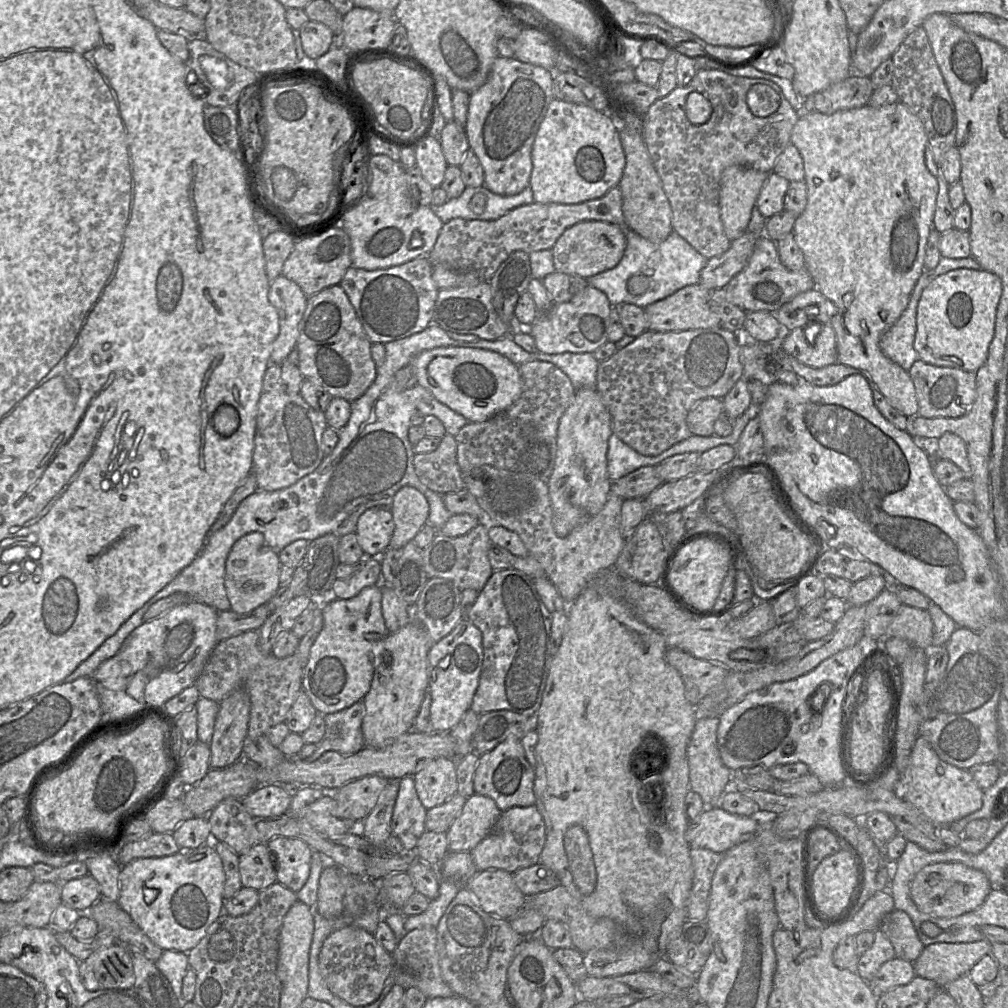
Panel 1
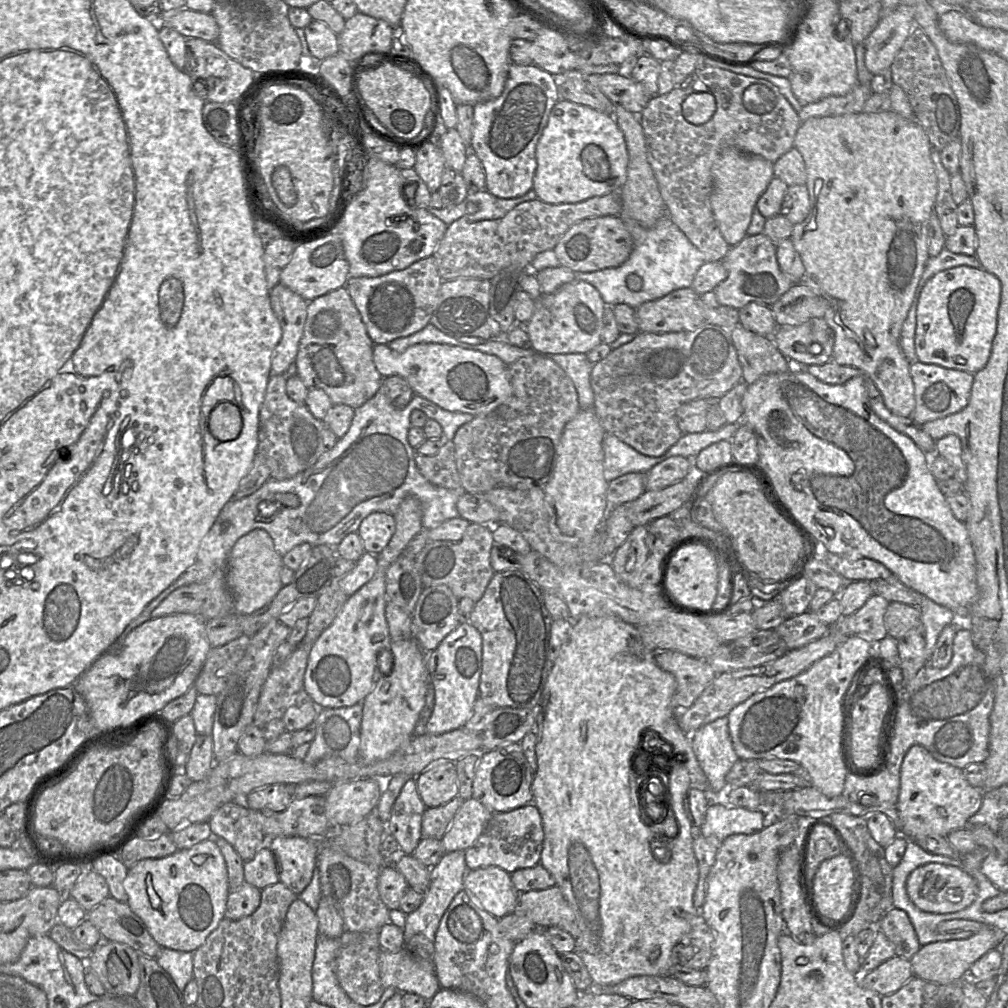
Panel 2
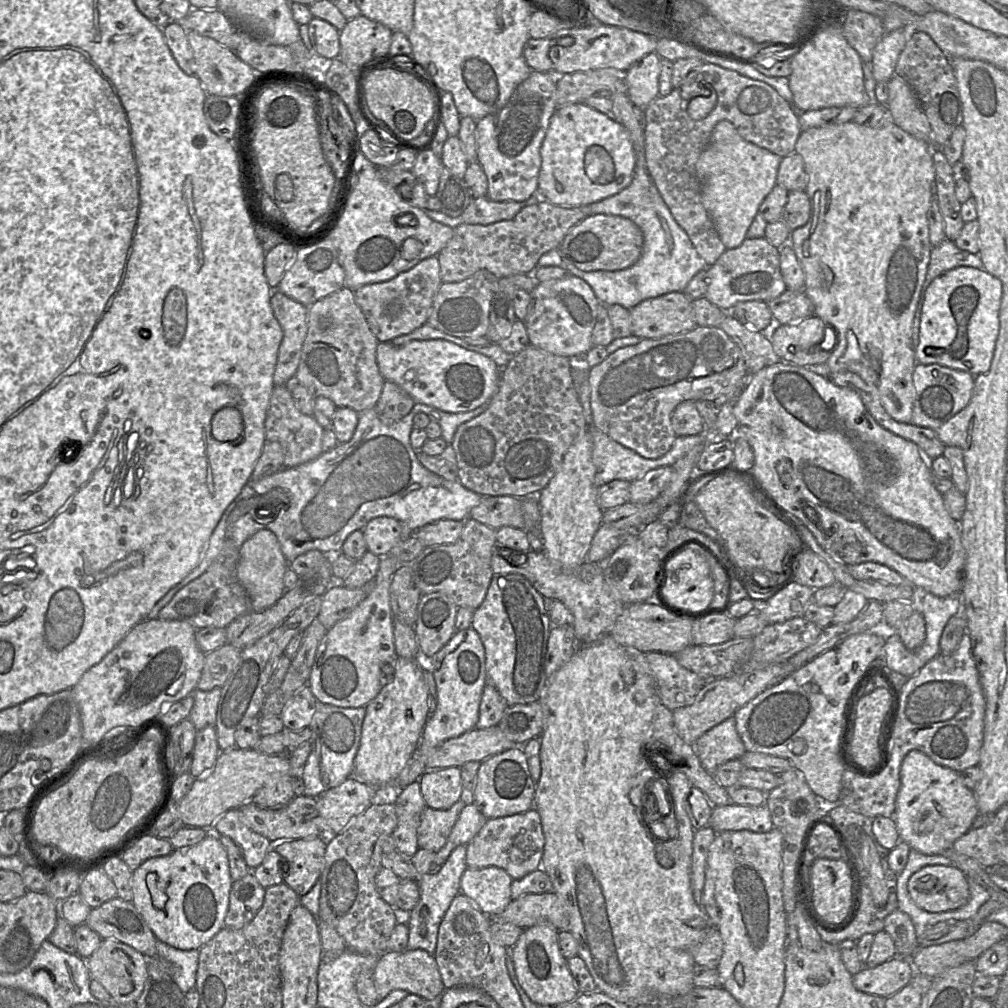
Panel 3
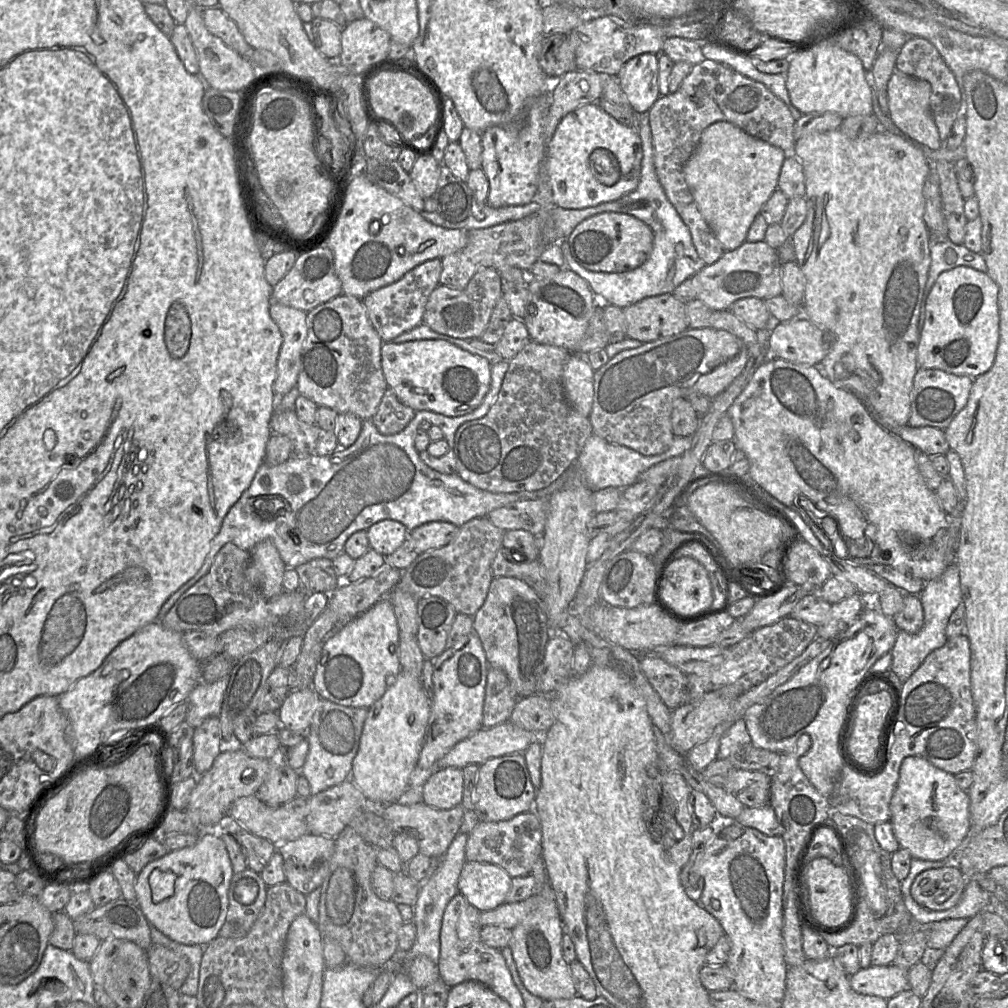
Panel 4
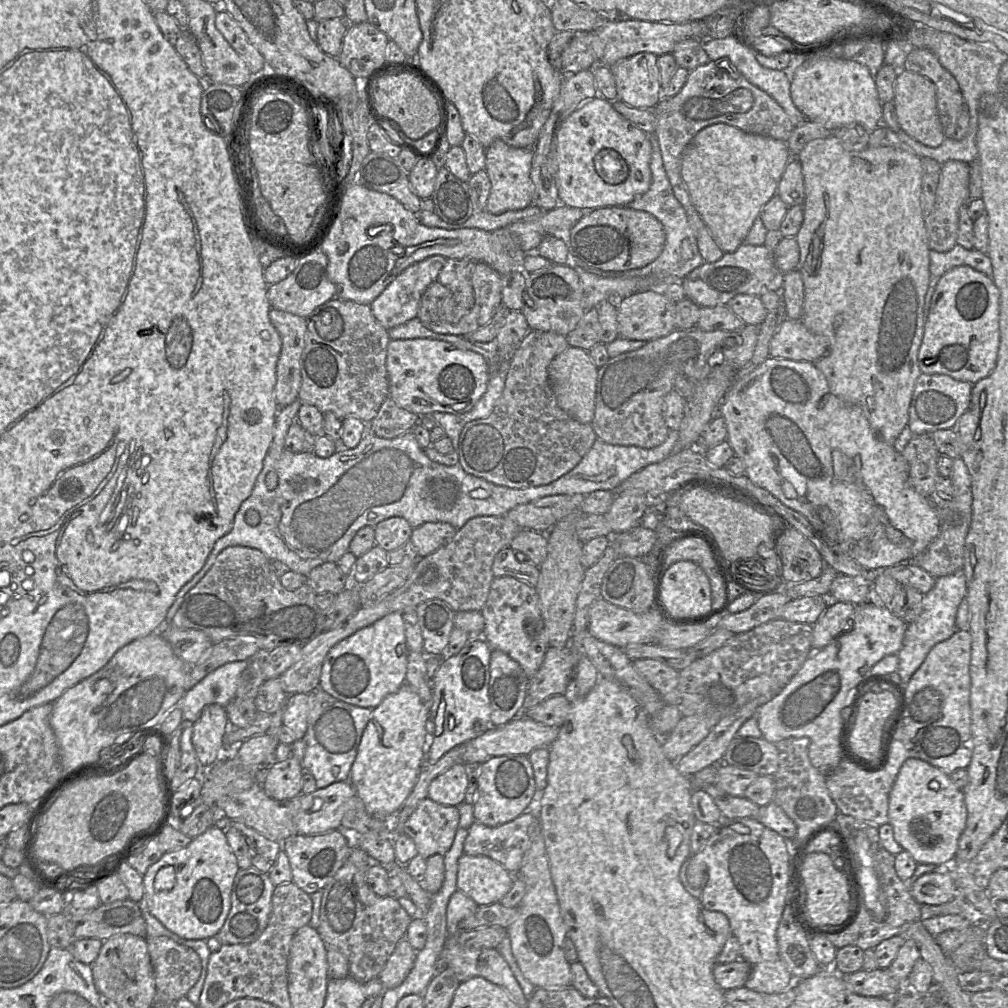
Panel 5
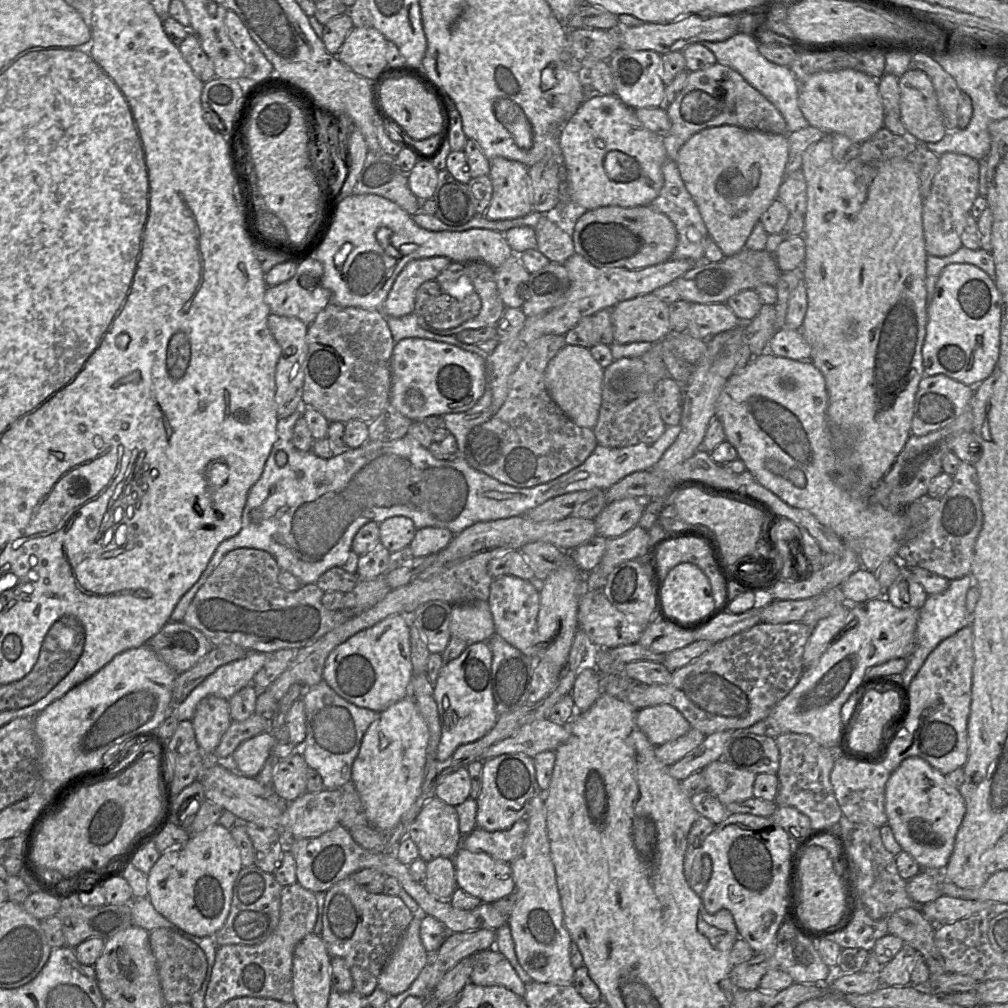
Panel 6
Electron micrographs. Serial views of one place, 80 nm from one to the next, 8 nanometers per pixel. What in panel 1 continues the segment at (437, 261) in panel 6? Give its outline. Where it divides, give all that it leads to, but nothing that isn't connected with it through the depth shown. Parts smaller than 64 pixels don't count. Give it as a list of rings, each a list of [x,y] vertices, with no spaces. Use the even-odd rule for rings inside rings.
[[[418,257],[404,264],[387,269],[367,271],[351,266],[340,282],[363,329],[373,343],[389,343],[422,332],[433,322],[433,312],[438,296],[438,287],[432,278],[433,264],[428,257]]]

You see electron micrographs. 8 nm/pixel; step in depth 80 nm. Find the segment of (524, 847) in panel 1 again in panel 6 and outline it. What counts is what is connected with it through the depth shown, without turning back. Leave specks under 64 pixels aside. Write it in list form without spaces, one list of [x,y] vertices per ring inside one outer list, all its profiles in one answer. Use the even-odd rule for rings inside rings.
[[[526,818],[519,819],[508,830],[489,832],[476,827],[468,835],[463,835],[461,848],[471,852],[484,852],[510,864],[522,852],[527,828]]]

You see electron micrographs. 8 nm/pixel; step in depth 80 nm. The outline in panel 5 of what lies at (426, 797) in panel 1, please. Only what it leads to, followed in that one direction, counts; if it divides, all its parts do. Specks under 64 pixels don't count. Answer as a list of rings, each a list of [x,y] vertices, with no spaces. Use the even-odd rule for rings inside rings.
[[[455,764],[432,780],[427,798],[442,805],[458,806],[464,802],[467,784],[465,764]]]

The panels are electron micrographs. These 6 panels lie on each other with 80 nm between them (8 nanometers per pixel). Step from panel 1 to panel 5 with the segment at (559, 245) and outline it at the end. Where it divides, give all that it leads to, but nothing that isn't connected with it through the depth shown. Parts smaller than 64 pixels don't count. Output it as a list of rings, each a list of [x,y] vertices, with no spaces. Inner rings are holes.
[[[606,206],[585,214],[570,230],[568,244],[573,258],[585,269],[625,272],[654,261],[662,252],[666,235],[652,214],[628,206]]]

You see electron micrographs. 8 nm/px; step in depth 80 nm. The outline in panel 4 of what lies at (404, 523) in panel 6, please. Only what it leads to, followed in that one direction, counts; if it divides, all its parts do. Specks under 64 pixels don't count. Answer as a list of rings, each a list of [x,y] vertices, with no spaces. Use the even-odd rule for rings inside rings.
[[[382,520],[367,530],[370,549],[383,556],[394,553],[409,536],[406,527],[395,520]]]

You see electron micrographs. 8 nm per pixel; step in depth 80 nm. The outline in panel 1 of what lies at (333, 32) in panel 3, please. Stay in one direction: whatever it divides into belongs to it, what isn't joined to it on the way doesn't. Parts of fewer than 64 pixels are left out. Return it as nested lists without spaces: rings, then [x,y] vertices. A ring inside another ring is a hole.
[[[308,20],[299,30],[302,48],[305,54],[312,59],[324,55],[337,41],[330,28],[315,20]]]

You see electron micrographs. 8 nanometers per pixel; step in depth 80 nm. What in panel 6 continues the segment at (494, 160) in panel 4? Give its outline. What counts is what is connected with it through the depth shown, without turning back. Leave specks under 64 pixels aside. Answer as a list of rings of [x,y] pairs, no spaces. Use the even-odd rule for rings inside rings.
[[[504,157],[489,160],[493,192],[484,216],[504,220],[529,214],[533,210],[529,167]]]

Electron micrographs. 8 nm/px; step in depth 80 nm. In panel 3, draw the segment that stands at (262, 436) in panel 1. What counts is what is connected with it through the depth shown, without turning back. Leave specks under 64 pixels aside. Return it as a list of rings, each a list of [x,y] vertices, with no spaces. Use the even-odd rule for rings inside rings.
[[[274,385],[265,419],[266,441],[279,442],[284,451],[283,468],[291,468],[309,462],[322,454],[324,428],[313,416],[303,414],[294,404],[286,385]]]

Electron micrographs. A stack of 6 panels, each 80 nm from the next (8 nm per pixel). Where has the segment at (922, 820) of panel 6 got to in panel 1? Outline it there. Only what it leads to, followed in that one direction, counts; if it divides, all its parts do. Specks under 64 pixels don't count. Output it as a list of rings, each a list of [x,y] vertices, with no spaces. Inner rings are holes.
[[[917,737],[904,772],[901,794],[926,819],[937,827],[948,826],[979,810],[983,804],[983,793],[984,790],[976,784],[968,770],[941,760],[925,737]]]

